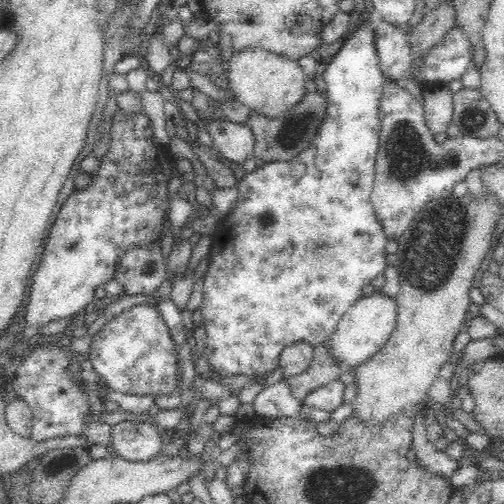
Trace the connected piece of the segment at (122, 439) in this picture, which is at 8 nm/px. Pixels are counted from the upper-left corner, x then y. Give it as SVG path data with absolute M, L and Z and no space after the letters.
M122 421L110 428L112 455L130 461L148 461L162 448L159 427L146 421Z

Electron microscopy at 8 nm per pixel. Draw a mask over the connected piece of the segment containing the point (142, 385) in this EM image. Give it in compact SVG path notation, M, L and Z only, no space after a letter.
M141 303L132 306L128 310L120 311L115 318L106 322L102 329L90 340L88 348L89 360L92 363L92 367L94 367L94 371L98 373L98 376L102 378L103 382L111 390L138 396L148 394L152 397L171 396L179 390L178 354L180 347L173 341L170 329L168 329L166 321L162 319L156 306L150 305Z

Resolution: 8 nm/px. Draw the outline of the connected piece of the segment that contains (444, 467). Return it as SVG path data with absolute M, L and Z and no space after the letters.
M422 417L415 420L410 448L416 452L415 460L420 467L436 473L436 475L442 475L446 479L452 476L465 462L465 460L459 462L450 460L448 454L437 450L435 445L428 442Z

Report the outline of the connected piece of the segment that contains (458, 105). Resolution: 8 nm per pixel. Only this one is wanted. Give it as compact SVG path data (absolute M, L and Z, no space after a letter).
M462 87L453 94L452 106L451 124L459 128L460 135L485 139L499 134L500 123L479 89Z

